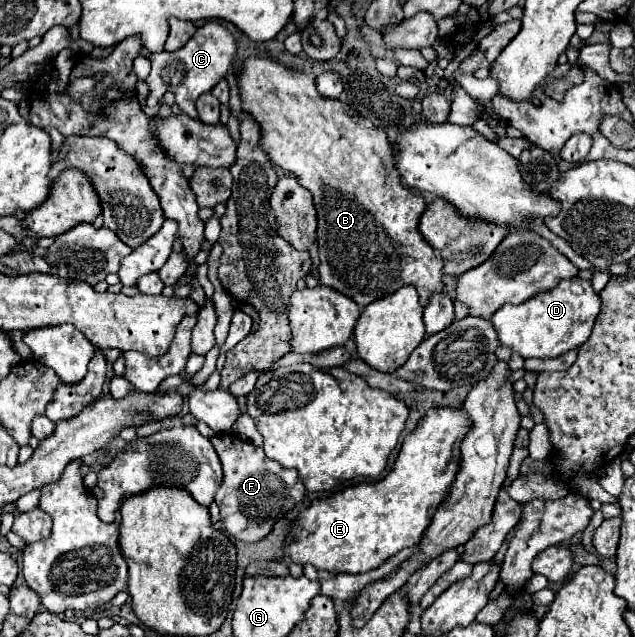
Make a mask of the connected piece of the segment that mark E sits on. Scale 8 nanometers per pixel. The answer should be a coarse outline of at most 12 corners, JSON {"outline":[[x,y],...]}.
{"outline":[[427,410],[383,480],[315,500],[285,554],[355,574],[417,546],[471,420]]}

